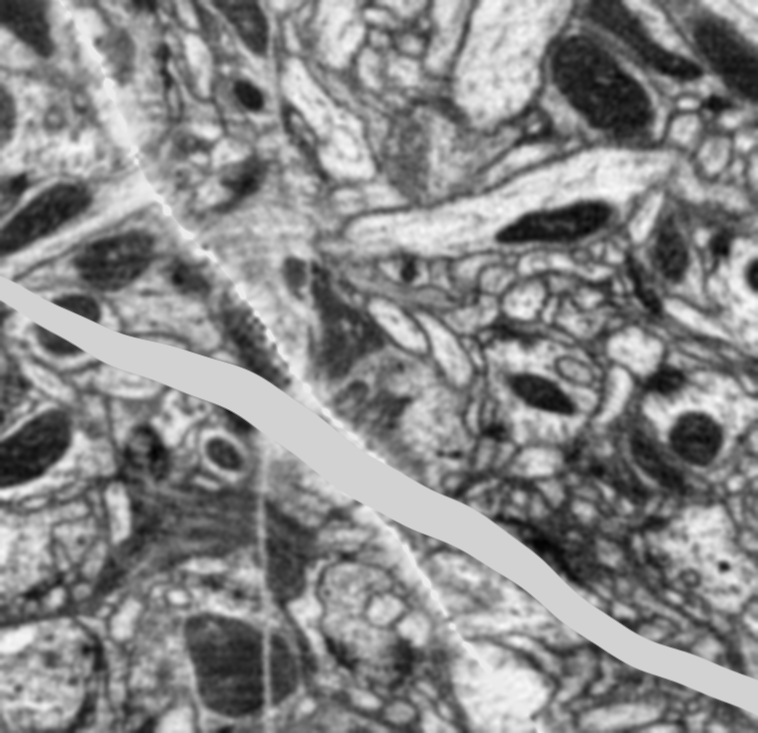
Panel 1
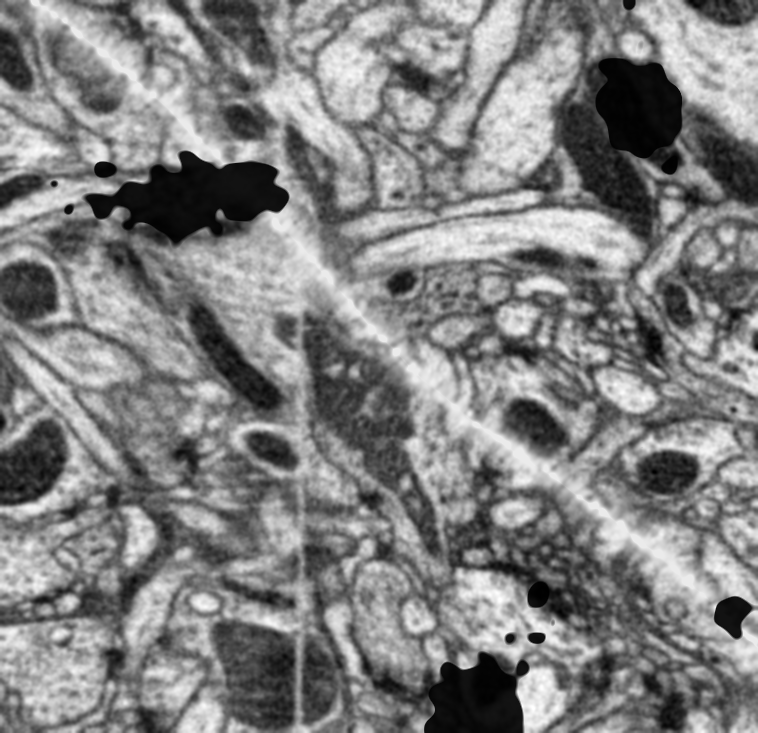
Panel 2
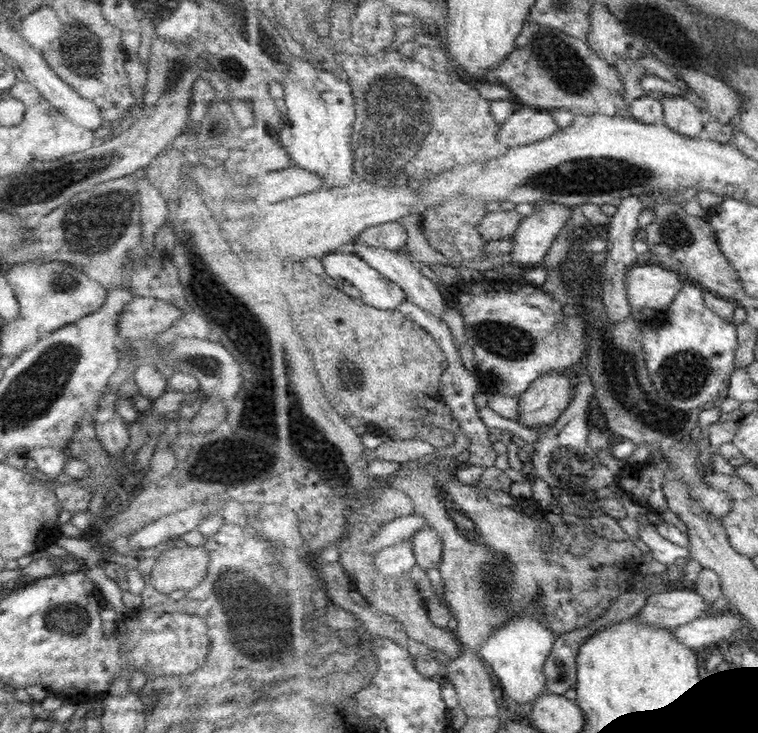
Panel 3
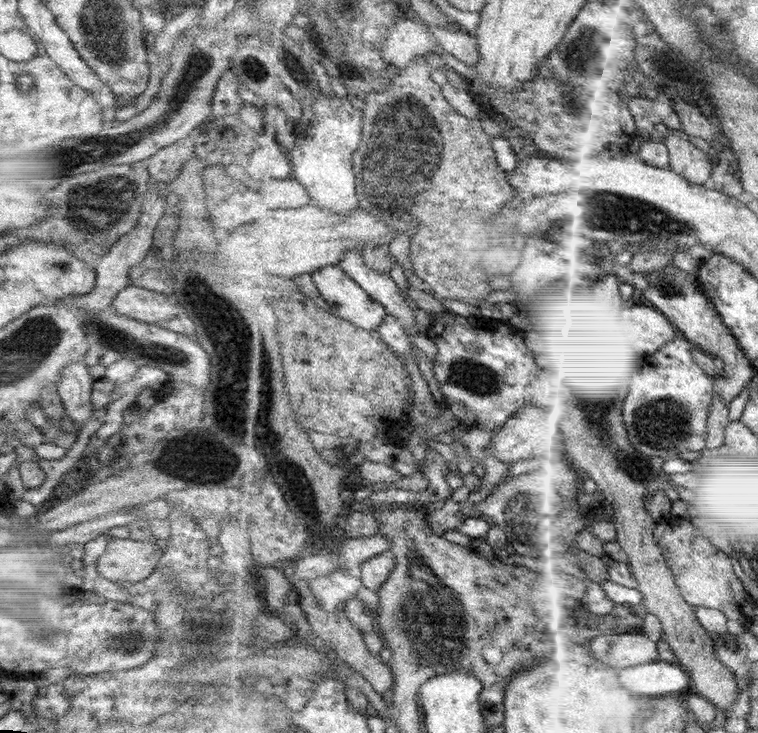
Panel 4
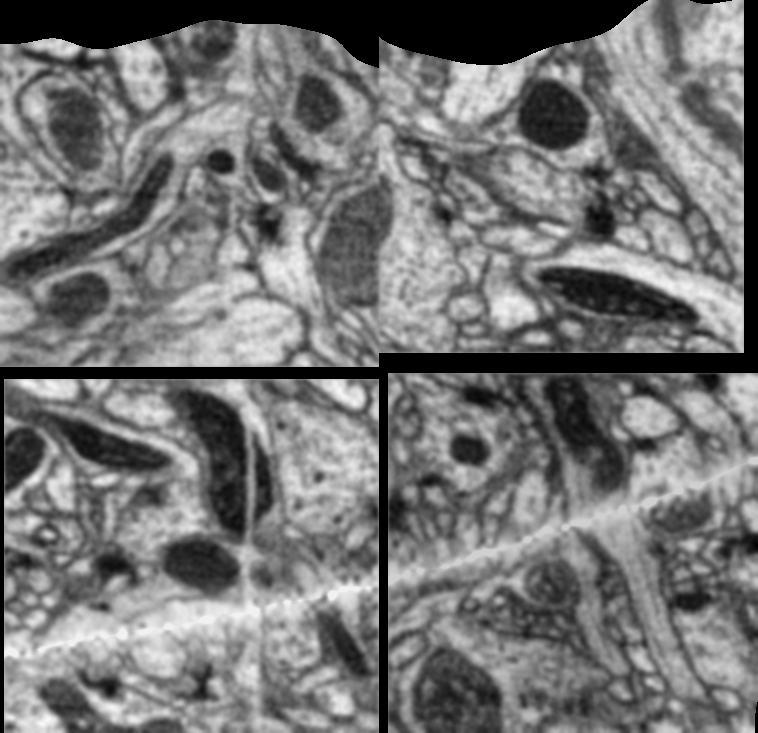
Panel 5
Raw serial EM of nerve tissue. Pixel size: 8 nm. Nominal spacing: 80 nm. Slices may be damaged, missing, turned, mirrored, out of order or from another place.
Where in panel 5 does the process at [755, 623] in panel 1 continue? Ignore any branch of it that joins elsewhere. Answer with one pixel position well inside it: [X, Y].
[720, 647]

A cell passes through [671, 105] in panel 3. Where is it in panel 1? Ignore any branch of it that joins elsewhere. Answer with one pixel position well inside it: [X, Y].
[714, 153]

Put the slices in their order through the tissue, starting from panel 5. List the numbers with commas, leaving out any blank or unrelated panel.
5, 4, 3, 1, 2

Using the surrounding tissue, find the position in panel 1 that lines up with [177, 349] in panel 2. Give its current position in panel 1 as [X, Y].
[204, 329]

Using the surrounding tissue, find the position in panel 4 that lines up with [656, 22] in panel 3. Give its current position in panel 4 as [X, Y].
[678, 69]

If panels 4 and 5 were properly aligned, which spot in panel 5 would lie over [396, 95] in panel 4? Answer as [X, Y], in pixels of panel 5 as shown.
[359, 186]

